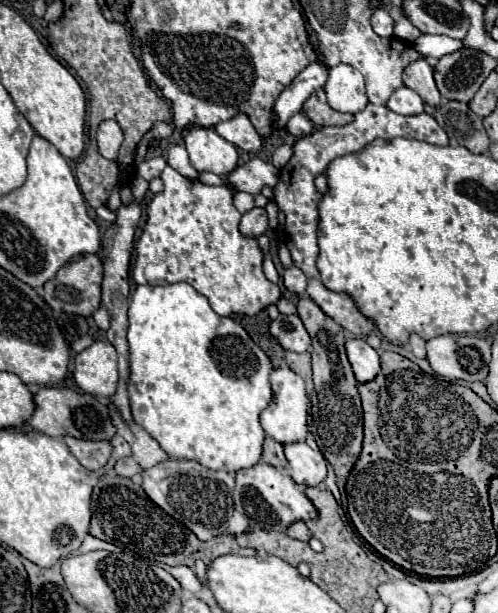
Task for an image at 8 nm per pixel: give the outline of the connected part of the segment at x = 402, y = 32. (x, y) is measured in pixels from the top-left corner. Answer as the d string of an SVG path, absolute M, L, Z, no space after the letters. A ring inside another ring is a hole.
M400 16L400 18L396 20L396 26L394 26L394 36L396 36L398 40L404 40L404 42L414 42L420 34L422 34L422 32L420 32L418 28L414 28L406 16Z

